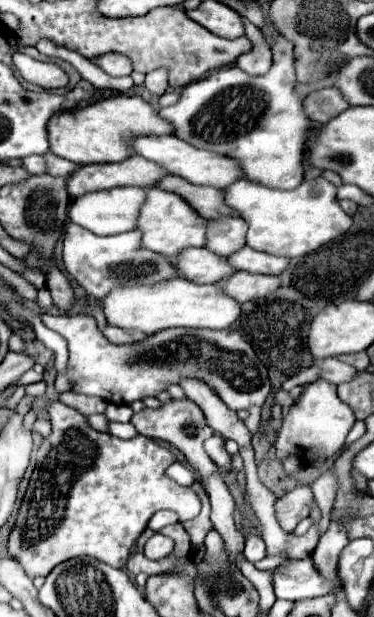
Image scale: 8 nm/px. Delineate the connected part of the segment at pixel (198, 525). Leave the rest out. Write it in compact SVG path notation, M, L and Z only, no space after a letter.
M194 482L192 486L194 486L194 490L202 496L202 512L200 512L194 520L188 520L188 522L184 524L184 528L188 530L188 534L190 534L190 538L192 538L192 544L202 544L204 538L206 538L206 534L208 534L208 530L212 528L212 522L210 522L210 502L208 502L208 496L206 496L206 492L200 488L198 482Z

